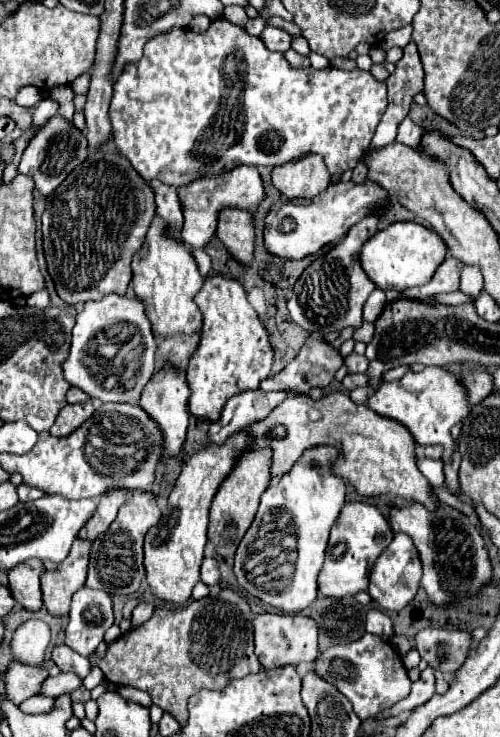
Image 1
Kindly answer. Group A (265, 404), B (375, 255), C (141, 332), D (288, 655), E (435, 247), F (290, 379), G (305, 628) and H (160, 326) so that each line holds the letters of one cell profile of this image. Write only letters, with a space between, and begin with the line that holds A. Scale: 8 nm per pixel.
A
B E
C
D G
F
H

